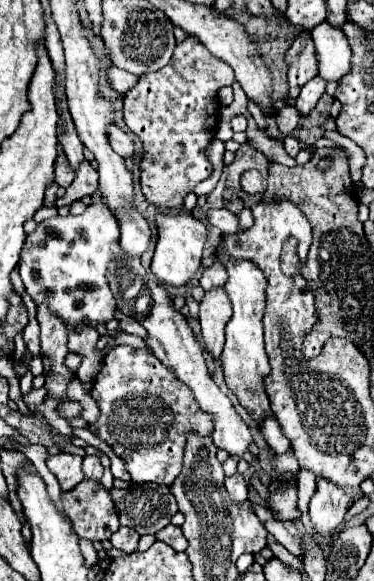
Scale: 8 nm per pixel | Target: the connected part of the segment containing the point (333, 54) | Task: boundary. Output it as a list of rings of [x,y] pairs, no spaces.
[[[321,22],[311,30],[311,38],[317,50],[319,76],[325,82],[339,82],[351,70],[351,48],[345,40],[343,30],[329,28],[329,24]]]

